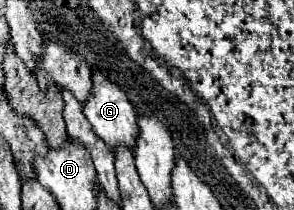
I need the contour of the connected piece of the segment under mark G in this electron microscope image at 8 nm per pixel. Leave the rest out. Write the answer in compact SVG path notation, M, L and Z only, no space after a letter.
M93 69L93 87L91 87L91 95L89 101L85 103L85 117L89 119L89 123L93 125L95 133L111 147L115 149L117 145L125 145L125 147L133 147L135 145L135 135L137 135L137 113L131 105L131 101L127 99L127 93L113 83L101 69Z

